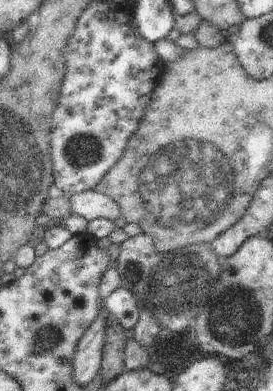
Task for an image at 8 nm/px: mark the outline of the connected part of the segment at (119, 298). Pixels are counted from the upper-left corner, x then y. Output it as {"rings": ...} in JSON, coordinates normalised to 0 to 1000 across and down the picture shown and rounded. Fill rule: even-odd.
{"rings":[[[443,729],[385,767],[381,785],[418,803],[458,844],[484,841],[505,826],[520,793],[495,754]]]}

